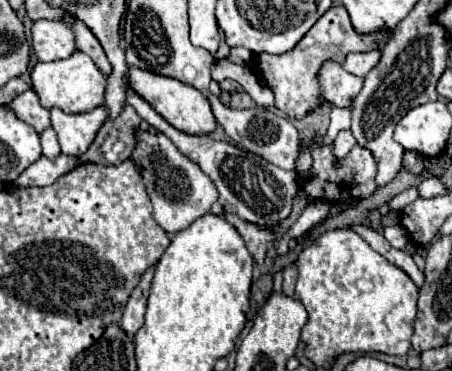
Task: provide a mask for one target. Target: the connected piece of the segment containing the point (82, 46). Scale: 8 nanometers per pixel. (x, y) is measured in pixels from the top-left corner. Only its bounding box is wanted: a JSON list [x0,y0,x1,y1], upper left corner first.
[71,20,111,76]

